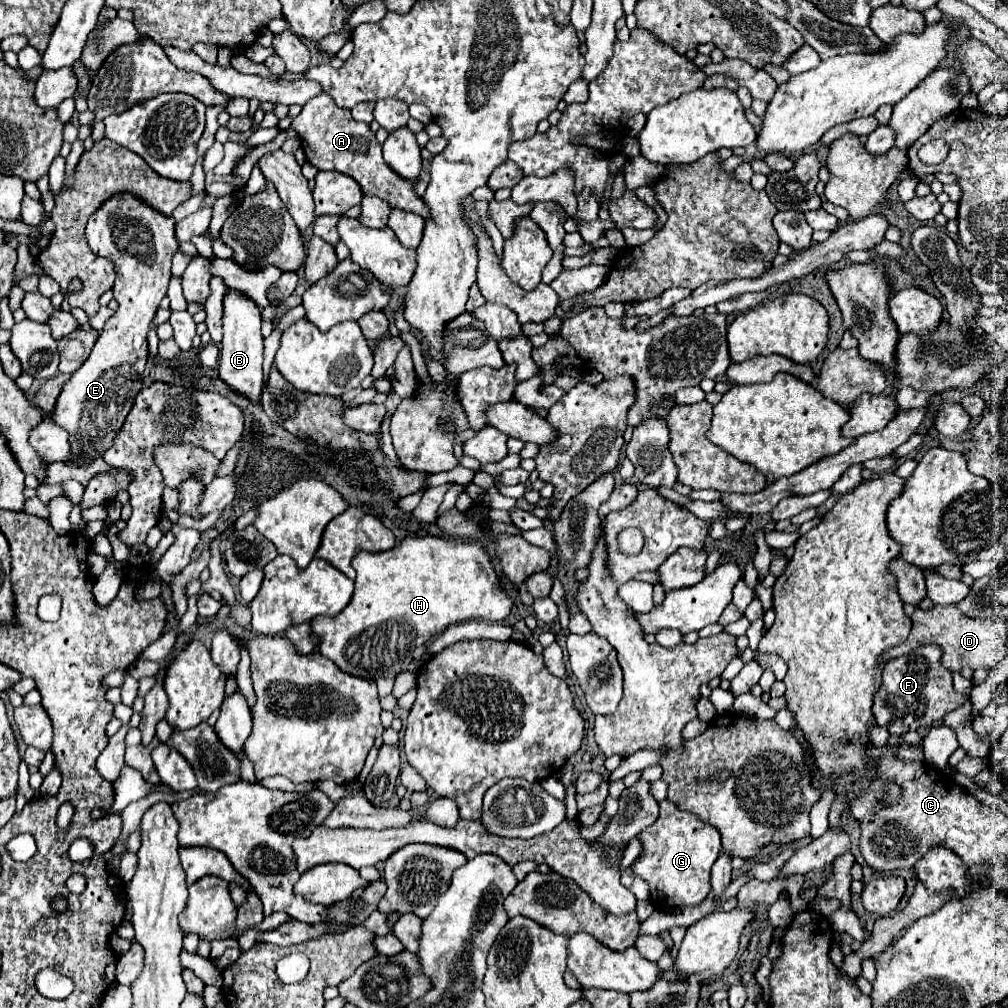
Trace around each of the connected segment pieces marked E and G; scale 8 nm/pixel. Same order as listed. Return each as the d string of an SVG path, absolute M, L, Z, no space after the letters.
M117 193L113 195L113 199L101 203L101 207L89 217L85 235L93 253L107 257L115 263L117 279L113 285L113 295L119 303L119 309L105 323L105 329L101 331L87 361L65 383L65 389L61 391L57 407L53 411L53 421L69 431L73 439L73 455L89 455L95 461L103 455L103 451L111 447L113 435L117 435L117 431L121 429L125 415L129 415L129 409L133 407L133 399L141 391L143 369L147 363L147 331L159 309L159 301L167 293L167 285L171 279L171 257L179 249L179 243L175 239L173 217L167 217L151 205L141 203L141 199L133 193Z
M661 801L659 803L659 819L647 827L641 835L639 835L643 849L641 855L635 859L633 863L633 871L635 875L639 875L641 879L645 879L651 887L651 901L661 907L687 907L687 905L699 905L707 893L711 891L711 867L719 857L721 851L721 839L719 839L719 831L703 821L697 819L697 815L677 809L675 803L671 801Z

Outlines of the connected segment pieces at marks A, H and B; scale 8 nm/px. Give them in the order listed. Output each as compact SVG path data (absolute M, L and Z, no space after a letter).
M319 93L317 97L309 99L303 105L303 111L293 119L293 131L301 135L301 145L307 155L307 161L313 163L319 171L339 171L353 177L359 185L363 195L377 195L387 201L393 209L413 211L425 219L431 217L429 207L425 201L415 195L415 183L397 175L381 157L381 145L375 139L375 133L369 125L359 123L351 117L349 109L341 109L329 99L329 95Z
M427 535L427 537L405 537L399 545L395 545L389 551L381 551L381 553L365 553L363 551L363 553L357 553L355 559L353 559L353 569L357 571L357 577L355 577L355 593L351 597L351 603L337 617L317 617L317 619L313 619L311 621L311 627L313 627L313 635L317 635L321 639L321 643L319 643L319 653L321 655L325 655L327 659L331 659L341 671L345 671L349 675L355 675L355 677L369 679L369 681L375 681L379 677L397 675L403 665L407 665L407 663L413 661L411 653L413 653L415 647L425 645L427 641L431 641L439 633L443 633L449 625L459 623L459 621L465 621L465 619L503 621L511 613L511 607L513 607L513 599L505 591L501 591L497 573L495 573L495 569L491 565L491 557L489 557L485 545L483 543L477 543L477 541L455 541L455 539L433 537L433 535Z
M229 291L223 301L223 341L219 349L219 379L239 395L257 403L263 391L263 337L261 337L261 313L259 307L245 295Z

